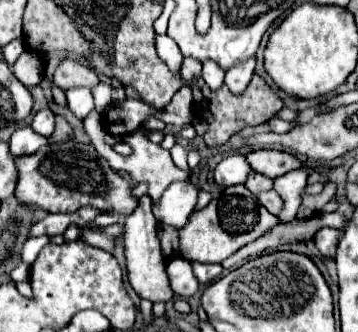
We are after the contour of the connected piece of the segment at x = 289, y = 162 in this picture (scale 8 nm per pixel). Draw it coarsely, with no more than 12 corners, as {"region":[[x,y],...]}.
{"region":[[254,150],[246,160],[254,172],[278,178],[302,168],[294,154]]}

